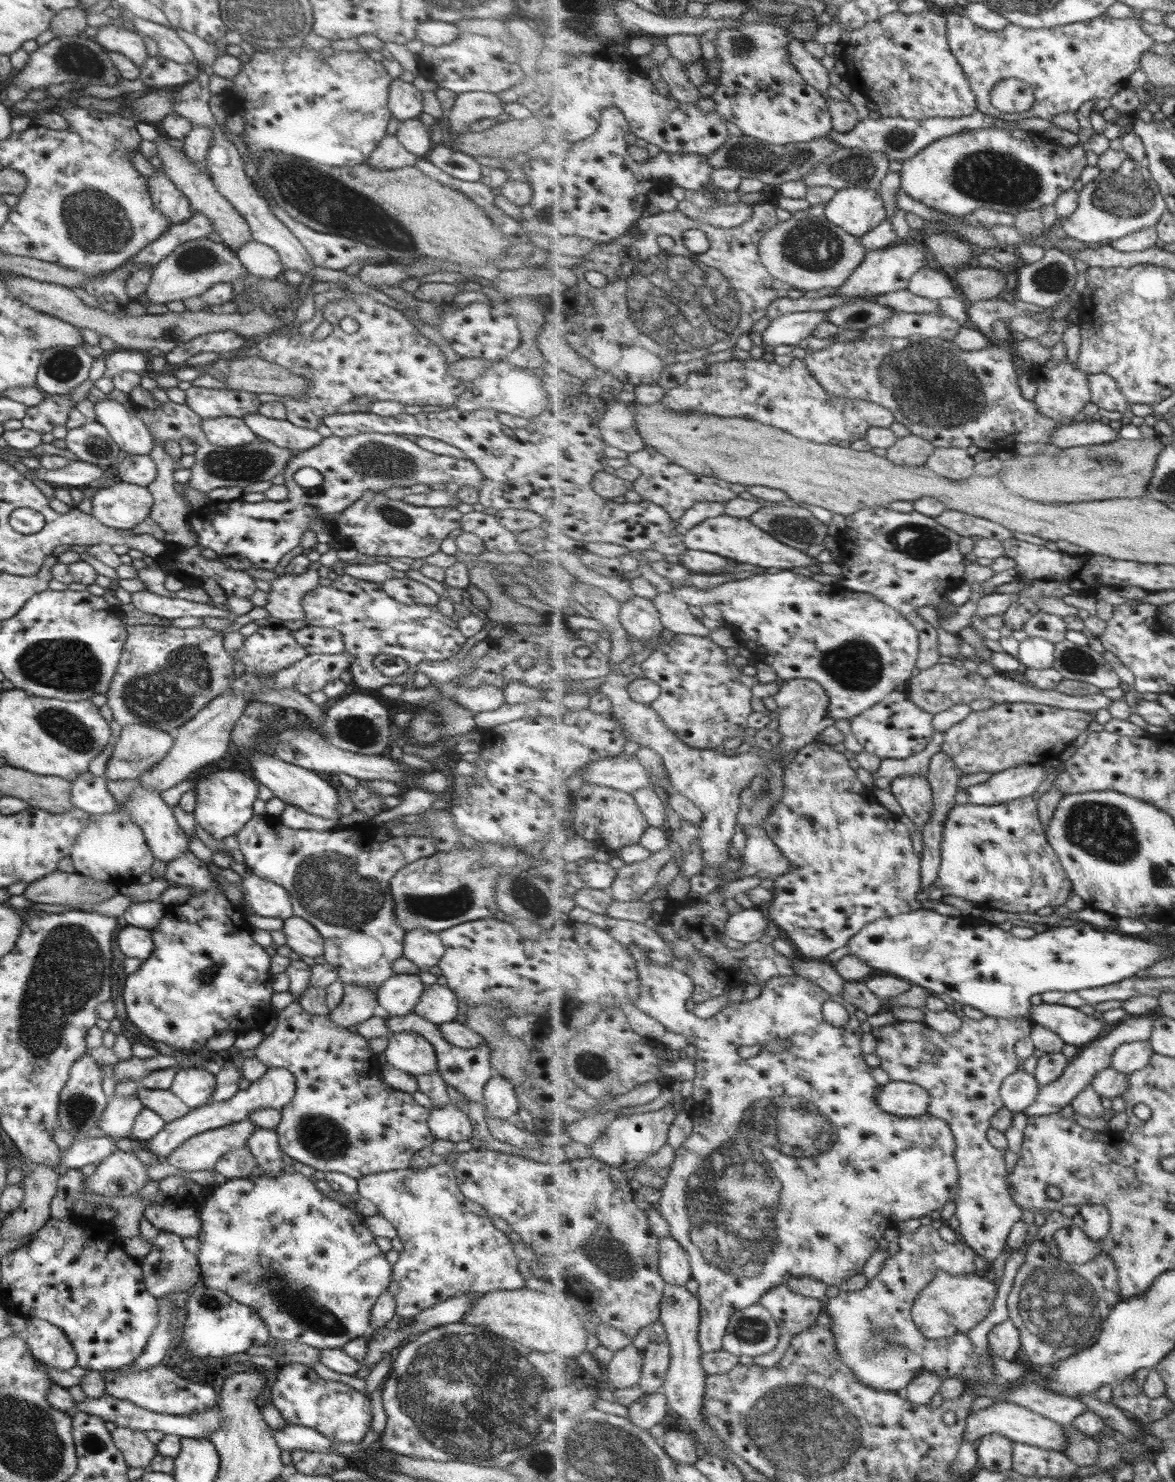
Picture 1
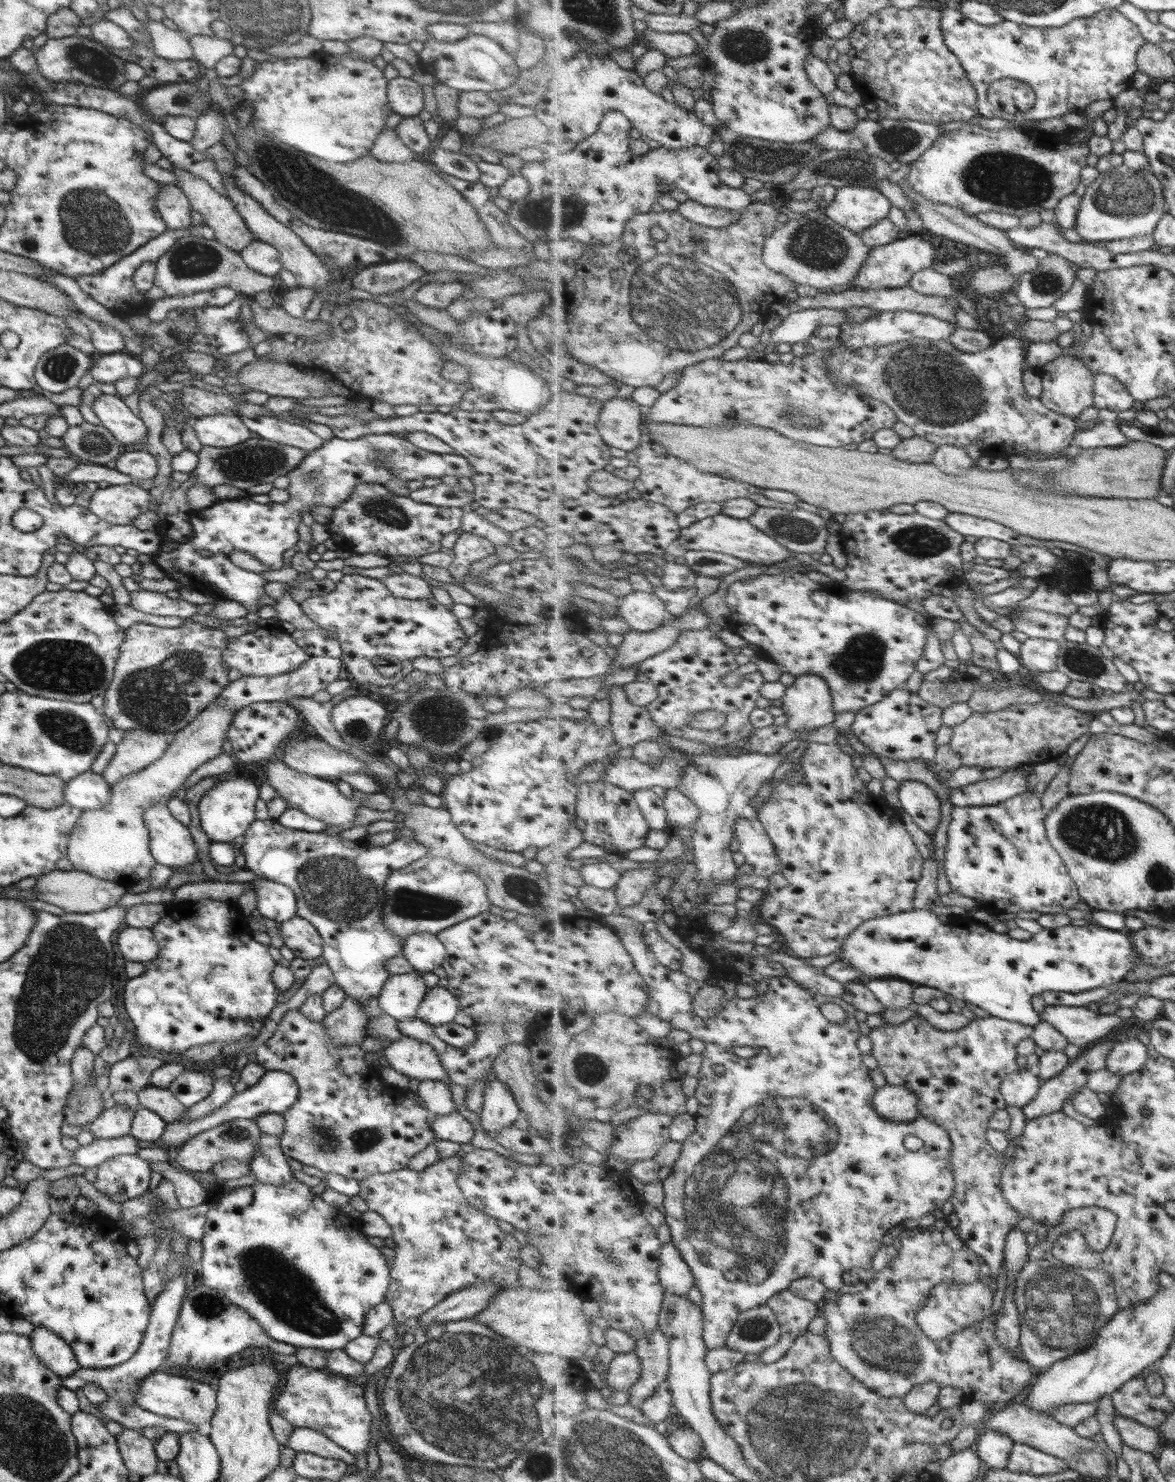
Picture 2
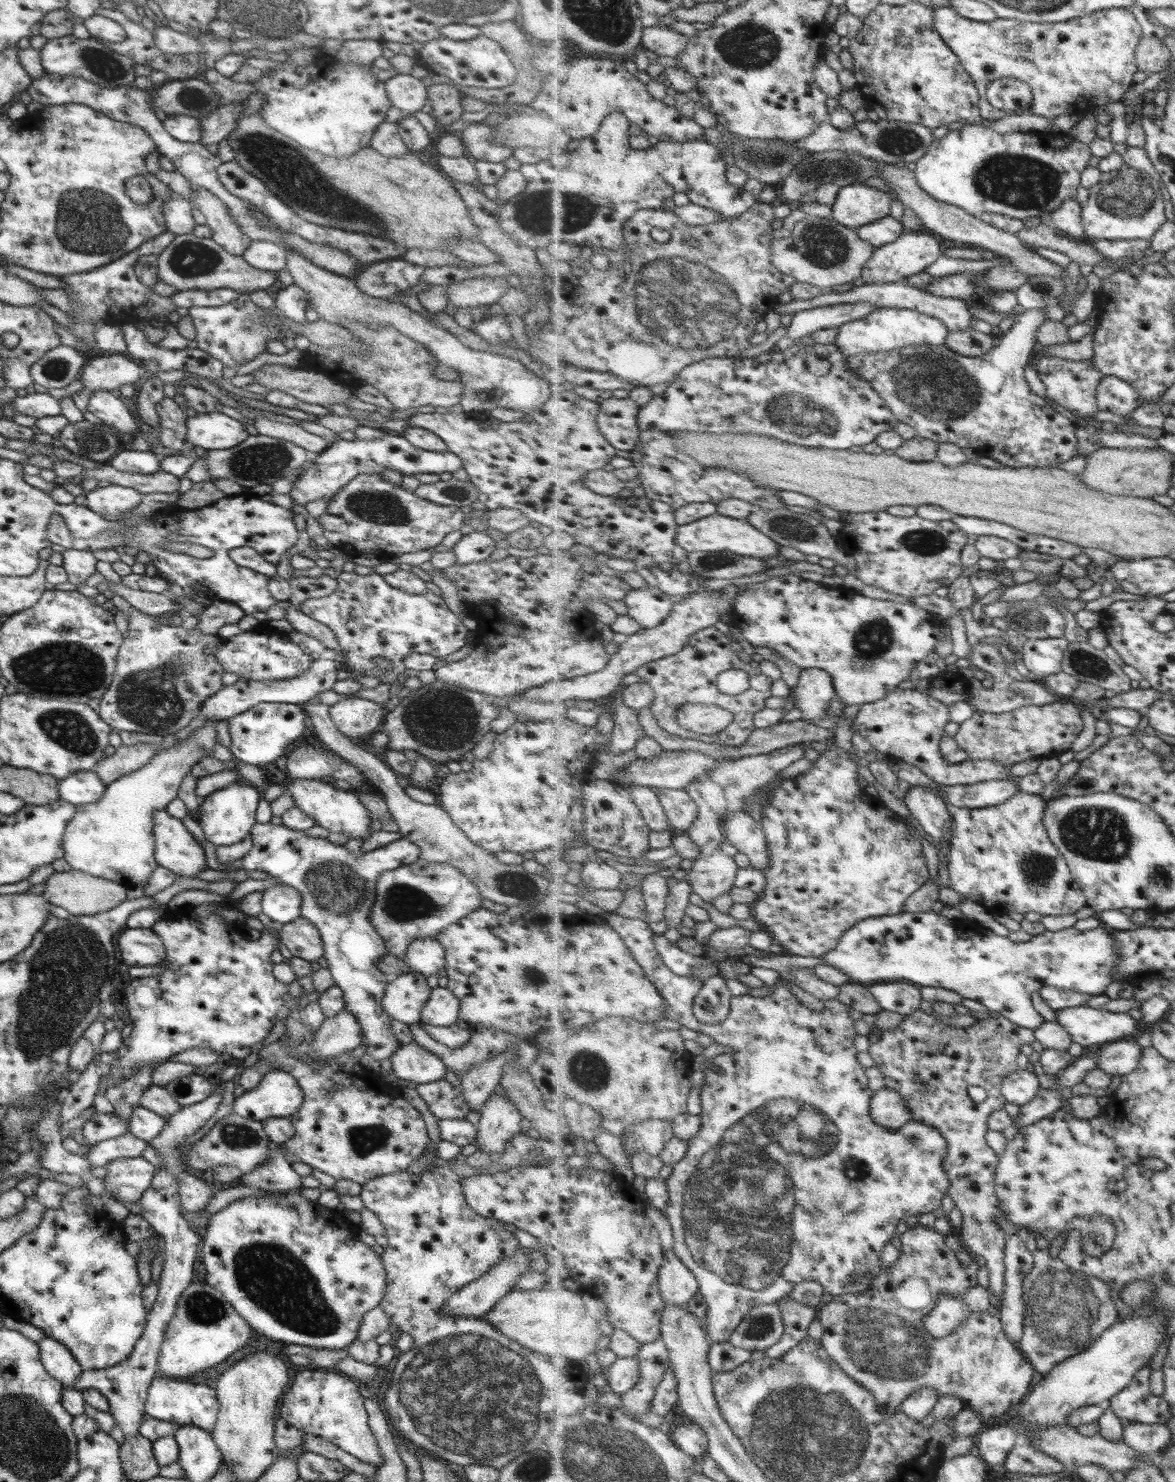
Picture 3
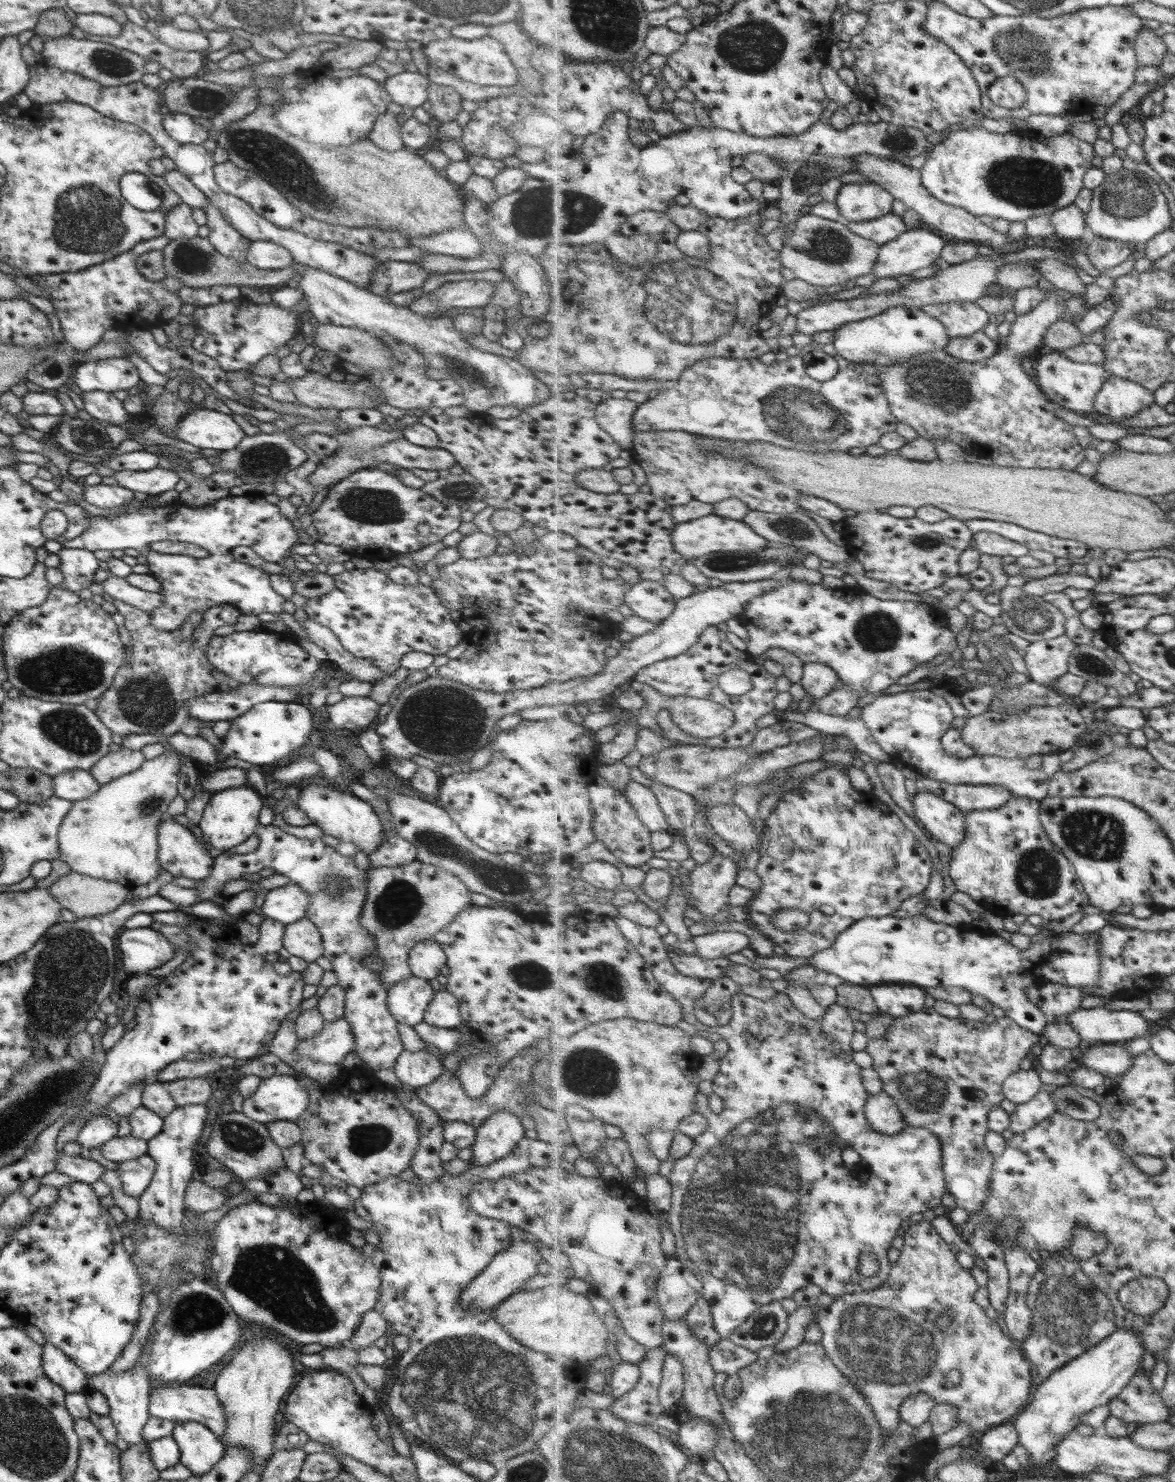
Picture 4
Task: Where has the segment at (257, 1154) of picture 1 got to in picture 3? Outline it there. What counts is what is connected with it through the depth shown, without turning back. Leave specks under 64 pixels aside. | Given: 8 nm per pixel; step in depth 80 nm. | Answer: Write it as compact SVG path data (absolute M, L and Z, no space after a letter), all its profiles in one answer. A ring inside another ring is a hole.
M273 1144L268 1160L256 1166L251 1172L242 1174L240 1182L245 1186L254 1186L259 1190L284 1192L301 1187L300 1176L283 1159L282 1149Z

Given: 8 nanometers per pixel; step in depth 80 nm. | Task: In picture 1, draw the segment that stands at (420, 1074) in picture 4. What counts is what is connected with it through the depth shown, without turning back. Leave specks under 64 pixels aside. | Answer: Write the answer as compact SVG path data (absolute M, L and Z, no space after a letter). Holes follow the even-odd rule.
M415 1032L392 1033L387 1040L387 1046L382 1053L385 1055L385 1062L393 1068L413 1077L436 1070L434 1048Z

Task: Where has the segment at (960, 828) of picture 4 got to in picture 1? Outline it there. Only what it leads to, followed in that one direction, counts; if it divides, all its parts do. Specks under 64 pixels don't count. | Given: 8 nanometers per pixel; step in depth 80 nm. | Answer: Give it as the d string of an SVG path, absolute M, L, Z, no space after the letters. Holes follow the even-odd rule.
M903 775L891 782L890 791L897 797L907 815L921 829L932 819L933 792L928 778L921 775Z

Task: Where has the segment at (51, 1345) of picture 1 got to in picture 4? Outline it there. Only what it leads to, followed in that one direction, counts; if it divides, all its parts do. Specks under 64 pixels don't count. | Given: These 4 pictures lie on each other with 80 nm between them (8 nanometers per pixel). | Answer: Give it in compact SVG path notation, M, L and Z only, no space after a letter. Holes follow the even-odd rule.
M46 1343L42 1346L41 1350L44 1375L53 1384L63 1389L66 1394L81 1393L86 1390L88 1375L76 1364L73 1364L65 1354Z

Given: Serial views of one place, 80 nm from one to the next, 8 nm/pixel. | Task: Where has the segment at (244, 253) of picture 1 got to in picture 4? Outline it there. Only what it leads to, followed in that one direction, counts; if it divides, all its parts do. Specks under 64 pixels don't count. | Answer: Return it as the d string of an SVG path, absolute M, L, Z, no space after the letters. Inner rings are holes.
M251 241L246 262L258 270L281 270L291 265L291 254L278 244L263 241Z

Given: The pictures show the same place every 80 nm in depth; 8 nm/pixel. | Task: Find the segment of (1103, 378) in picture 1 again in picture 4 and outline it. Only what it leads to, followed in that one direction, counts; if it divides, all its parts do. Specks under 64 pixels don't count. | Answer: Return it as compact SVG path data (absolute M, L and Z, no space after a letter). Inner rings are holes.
M1112 376L1105 382L1095 401L1096 415L1102 420L1120 424L1155 403L1154 394L1141 384Z

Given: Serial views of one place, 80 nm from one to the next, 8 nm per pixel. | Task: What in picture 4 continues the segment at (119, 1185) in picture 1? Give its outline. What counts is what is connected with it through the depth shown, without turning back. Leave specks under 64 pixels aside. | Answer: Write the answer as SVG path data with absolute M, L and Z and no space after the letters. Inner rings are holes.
M145 1154L139 1158L117 1162L116 1165L124 1194L138 1199L153 1178L156 1162Z

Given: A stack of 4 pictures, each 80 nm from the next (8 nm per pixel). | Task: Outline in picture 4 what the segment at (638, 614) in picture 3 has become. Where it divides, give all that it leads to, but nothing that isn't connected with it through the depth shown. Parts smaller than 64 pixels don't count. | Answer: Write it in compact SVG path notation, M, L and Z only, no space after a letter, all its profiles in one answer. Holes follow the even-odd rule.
M662 579L639 581L633 584L626 594L626 602L634 610L635 615L657 624L674 612L678 604L677 599L679 598L667 590Z

